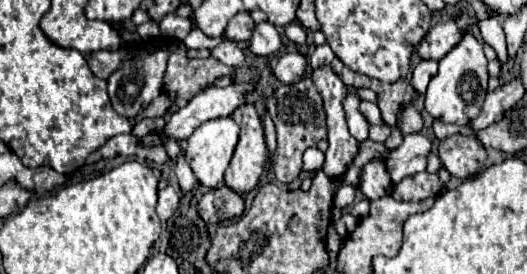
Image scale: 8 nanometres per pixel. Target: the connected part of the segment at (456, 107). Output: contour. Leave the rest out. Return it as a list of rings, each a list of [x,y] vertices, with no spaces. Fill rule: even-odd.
[[[465,32],[455,48],[439,60],[439,70],[431,78],[431,84],[425,92],[425,110],[447,124],[469,126],[469,120],[481,112],[483,100],[487,94],[487,58],[483,44],[471,34]]]

